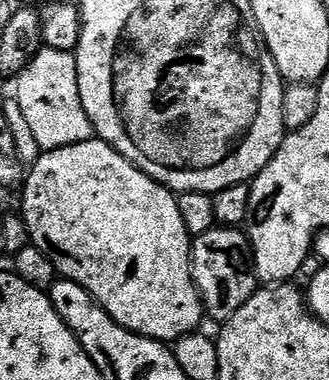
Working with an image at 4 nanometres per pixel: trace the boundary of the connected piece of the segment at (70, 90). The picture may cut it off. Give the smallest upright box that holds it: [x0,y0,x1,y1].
[16,47,96,153]

